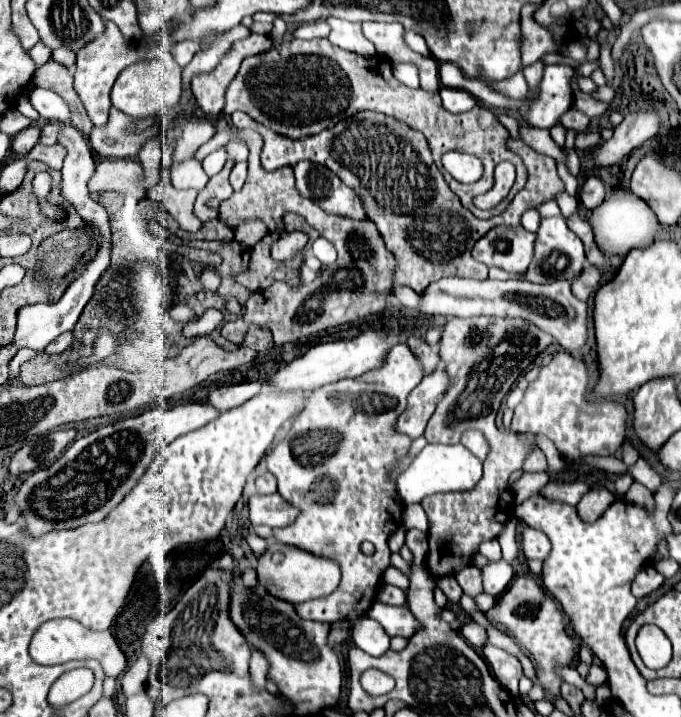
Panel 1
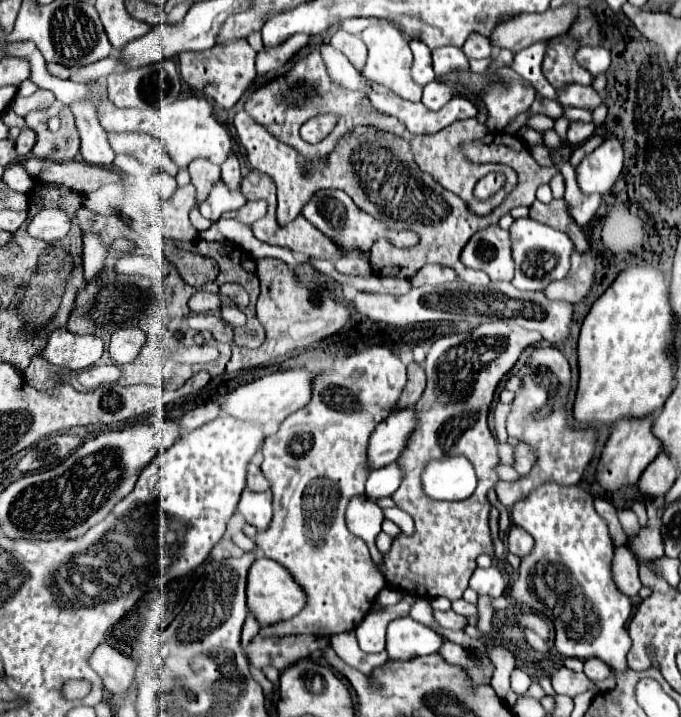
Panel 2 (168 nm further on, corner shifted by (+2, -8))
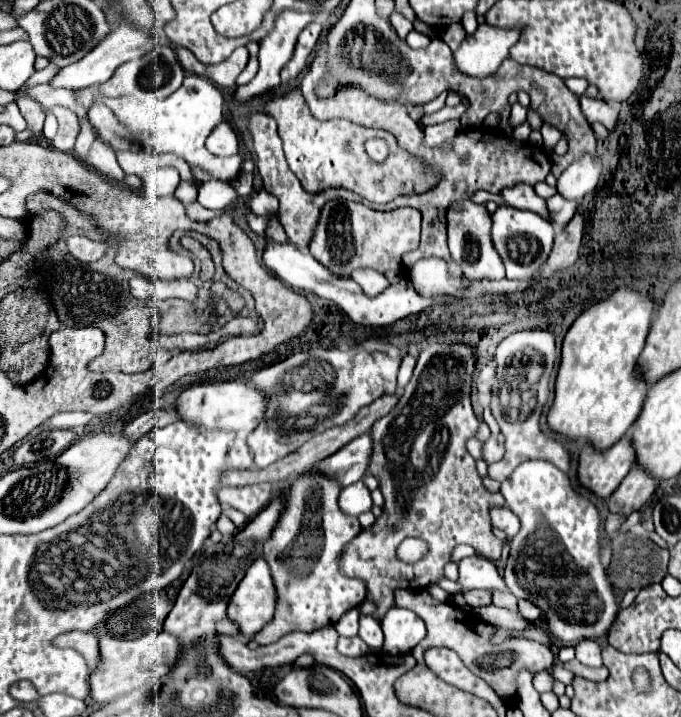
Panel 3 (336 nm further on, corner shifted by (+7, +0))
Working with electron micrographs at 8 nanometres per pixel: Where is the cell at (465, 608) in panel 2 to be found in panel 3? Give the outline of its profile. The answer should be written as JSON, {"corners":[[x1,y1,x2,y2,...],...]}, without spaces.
{"corners":[[469,590,463,594,465,602,469,608,477,608,477,606,489,606,491,604,491,594,487,590]]}

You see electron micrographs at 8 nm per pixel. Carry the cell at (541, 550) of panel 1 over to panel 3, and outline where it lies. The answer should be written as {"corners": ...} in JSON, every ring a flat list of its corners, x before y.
{"corners":[[493,508,491,522,507,534,507,540,513,540,513,536,517,536,519,532,519,520,517,516,513,516,513,512,509,512,509,508]]}

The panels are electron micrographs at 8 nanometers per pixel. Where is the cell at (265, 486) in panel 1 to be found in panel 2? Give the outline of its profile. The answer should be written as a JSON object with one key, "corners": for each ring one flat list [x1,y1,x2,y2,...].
{"corners":[[250,462,248,464,248,488,254,490,254,492,270,490,270,484,264,478,264,474,262,474,262,470,260,470,260,466,256,462]]}

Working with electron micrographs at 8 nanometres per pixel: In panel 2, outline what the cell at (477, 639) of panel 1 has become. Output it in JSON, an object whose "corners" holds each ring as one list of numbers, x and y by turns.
{"corners":[[398,618,388,624,386,652,392,660,410,660,426,656,438,652,440,646,442,636,412,618]]}

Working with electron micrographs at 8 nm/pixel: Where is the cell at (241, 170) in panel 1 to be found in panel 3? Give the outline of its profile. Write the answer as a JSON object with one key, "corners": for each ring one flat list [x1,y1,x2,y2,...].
{"corners":[[221,122,215,128,215,132,207,140,207,148,209,148,209,152,213,152,217,156,237,154,237,136,235,136,235,132,231,130,231,126,227,122]]}

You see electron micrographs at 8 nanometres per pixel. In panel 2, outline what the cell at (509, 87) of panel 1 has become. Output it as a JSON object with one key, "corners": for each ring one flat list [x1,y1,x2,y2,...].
{"corners":[[470,34,466,44,462,46,462,50,468,58,486,58,488,52,492,52,488,38,482,34]]}

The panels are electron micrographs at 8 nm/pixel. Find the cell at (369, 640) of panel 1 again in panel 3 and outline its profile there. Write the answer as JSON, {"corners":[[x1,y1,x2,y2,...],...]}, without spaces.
{"corners":[[361,616,361,620,359,620,359,636,361,636,373,650,381,650,383,632,381,632,379,620,375,620,373,616]]}

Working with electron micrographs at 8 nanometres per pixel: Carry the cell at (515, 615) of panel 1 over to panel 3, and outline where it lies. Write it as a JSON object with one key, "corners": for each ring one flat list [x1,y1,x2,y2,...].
{"corners":[[519,600,519,610,521,610,523,618,529,620,529,622,535,622,535,620,541,618,541,610,535,604,527,602,527,600]]}

